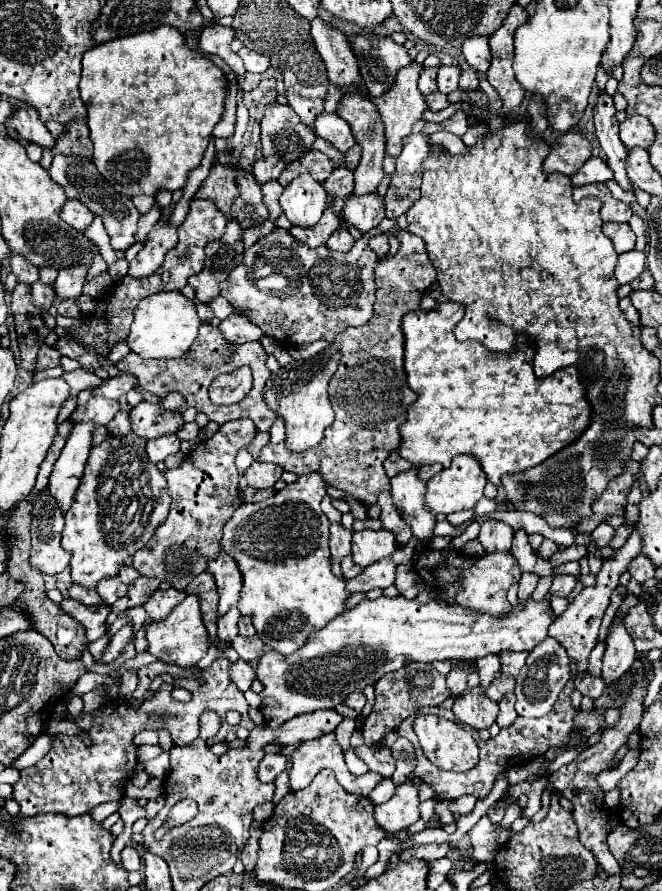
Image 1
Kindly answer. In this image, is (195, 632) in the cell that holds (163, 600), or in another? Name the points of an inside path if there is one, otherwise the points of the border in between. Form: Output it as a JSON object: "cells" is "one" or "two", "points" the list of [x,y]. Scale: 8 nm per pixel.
{"cells":"two","points":[[149,621],[160,621],[167,615],[170,615],[171,611],[185,599],[186,594]]}

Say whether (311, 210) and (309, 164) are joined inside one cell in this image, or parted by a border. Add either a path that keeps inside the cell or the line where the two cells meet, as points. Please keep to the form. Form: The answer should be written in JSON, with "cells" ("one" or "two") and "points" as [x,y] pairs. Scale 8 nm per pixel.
{"cells":"two","points":[[284,188],[295,177],[304,174],[311,175],[315,181],[323,184]]}

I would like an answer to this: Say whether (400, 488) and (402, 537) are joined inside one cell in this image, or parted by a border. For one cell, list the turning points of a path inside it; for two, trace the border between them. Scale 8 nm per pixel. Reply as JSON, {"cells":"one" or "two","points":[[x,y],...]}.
{"cells":"two","points":[[390,491],[393,503],[395,504],[397,511],[399,511],[399,513],[403,516],[403,519],[409,524],[409,527],[411,528],[412,536]]}

